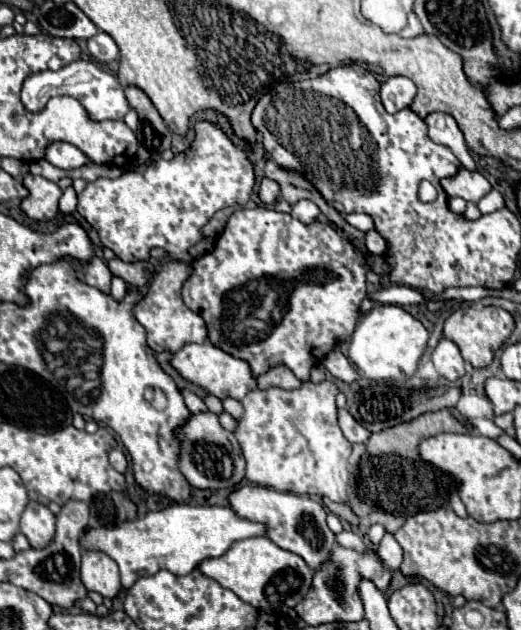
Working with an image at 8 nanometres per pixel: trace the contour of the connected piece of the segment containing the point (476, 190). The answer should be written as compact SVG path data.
M460 168L452 178L442 178L440 186L446 192L448 200L458 196L466 202L478 202L492 190L490 182L480 172L472 172L466 168Z

